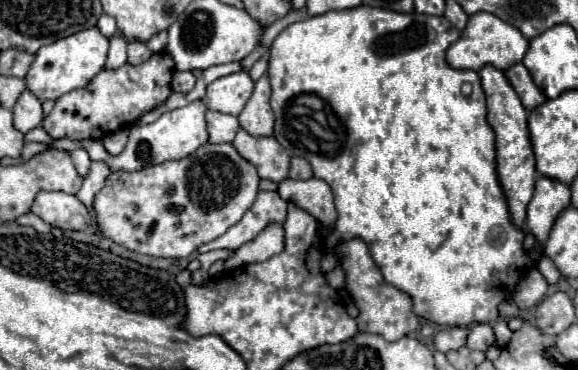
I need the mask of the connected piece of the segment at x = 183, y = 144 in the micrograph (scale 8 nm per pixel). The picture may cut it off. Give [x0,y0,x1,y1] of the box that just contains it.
[48,100,208,170]

